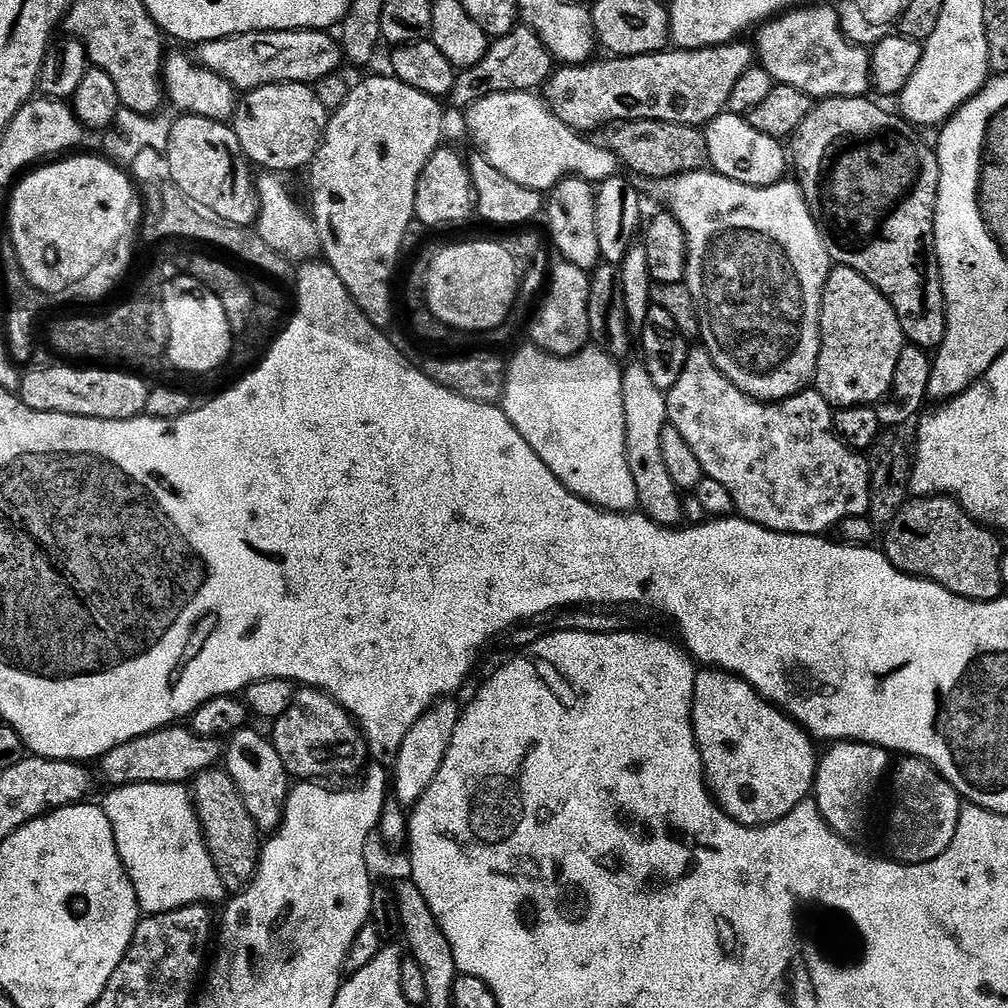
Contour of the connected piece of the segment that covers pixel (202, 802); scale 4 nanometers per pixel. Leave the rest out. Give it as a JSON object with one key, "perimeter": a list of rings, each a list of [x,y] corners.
{"perimeter":[[[215,767],[191,781],[190,795],[200,819],[204,841],[210,850],[210,858],[218,870],[218,878],[222,878],[225,893],[243,892],[256,877],[260,865],[262,836],[254,818],[250,818],[250,810],[246,810],[246,802],[242,802],[242,794],[238,794],[227,771]]]}

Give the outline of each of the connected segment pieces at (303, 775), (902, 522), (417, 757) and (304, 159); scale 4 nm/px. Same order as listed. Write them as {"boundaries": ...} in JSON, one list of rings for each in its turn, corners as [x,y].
{"boundaries":[[[[301,687],[292,700],[290,710],[286,710],[286,714],[274,721],[273,728],[276,729],[270,732],[270,739],[278,750],[289,777],[299,778],[304,782],[344,782],[347,781],[344,780],[347,776],[359,777],[369,763],[368,744],[364,741],[360,725],[339,702],[332,699],[327,692],[321,692],[319,688]]],[[[943,494],[922,496],[909,499],[904,509],[894,518],[894,522],[887,525],[882,551],[891,564],[900,572],[907,572],[909,576],[918,576],[922,580],[933,580],[956,596],[964,596],[968,600],[997,600],[1005,595],[1006,586],[1002,582],[1002,566],[1000,558],[1002,549],[996,541],[997,533],[973,520],[963,506],[956,499]]],[[[445,698],[437,700],[418,722],[414,722],[410,734],[402,742],[398,750],[398,758],[391,769],[390,788],[398,803],[414,806],[430,790],[430,782],[438,778],[438,770],[442,770],[442,762],[446,762],[446,750],[450,750],[450,742],[454,738],[454,730],[458,730],[461,705],[455,704],[455,699]]],[[[263,84],[261,88],[245,91],[239,97],[236,111],[230,117],[230,126],[238,134],[238,142],[245,156],[257,169],[267,170],[272,174],[296,172],[299,168],[307,169],[315,160],[320,143],[324,141],[324,132],[328,129],[330,111],[322,106],[315,87],[307,84]]]]}

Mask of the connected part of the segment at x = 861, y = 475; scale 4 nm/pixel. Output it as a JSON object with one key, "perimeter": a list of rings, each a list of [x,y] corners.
{"perimeter":[[[692,346],[688,349],[686,370],[682,370],[678,382],[674,382],[674,386],[666,395],[668,398],[668,422],[674,426],[674,430],[682,433],[682,438],[686,438],[686,442],[694,450],[698,462],[702,462],[705,477],[714,482],[719,482],[720,485],[726,486],[726,490],[730,490],[730,498],[734,498],[735,511],[743,519],[749,520],[751,524],[769,528],[771,532],[790,532],[793,536],[820,536],[821,534],[831,533],[846,518],[867,516],[868,507],[870,506],[869,461],[855,448],[849,448],[836,435],[836,427],[832,421],[834,415],[833,405],[829,404],[821,392],[805,390],[775,402],[755,400],[754,397],[747,396],[742,390],[738,390],[738,386],[734,386],[734,382],[730,382],[730,378],[726,378],[726,374],[722,374],[722,370],[718,370],[714,358],[710,358],[710,354],[704,347]]]}

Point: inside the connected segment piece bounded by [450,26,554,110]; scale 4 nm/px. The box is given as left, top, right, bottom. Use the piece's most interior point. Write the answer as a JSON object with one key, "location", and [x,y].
{"location":[518,62]}

